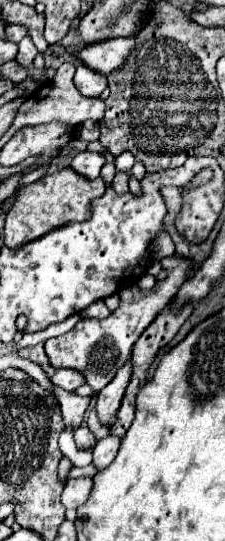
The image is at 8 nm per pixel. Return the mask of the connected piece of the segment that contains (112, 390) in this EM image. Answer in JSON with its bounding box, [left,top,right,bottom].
[96,360,132,426]

